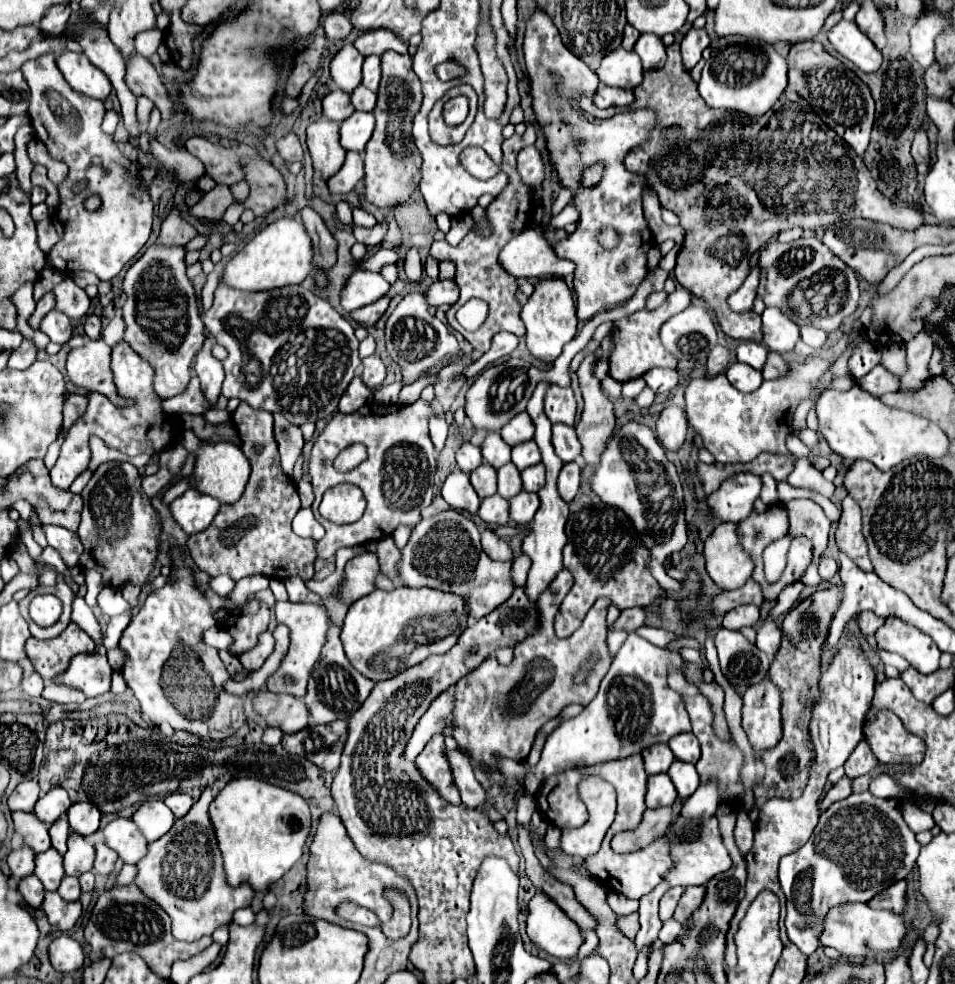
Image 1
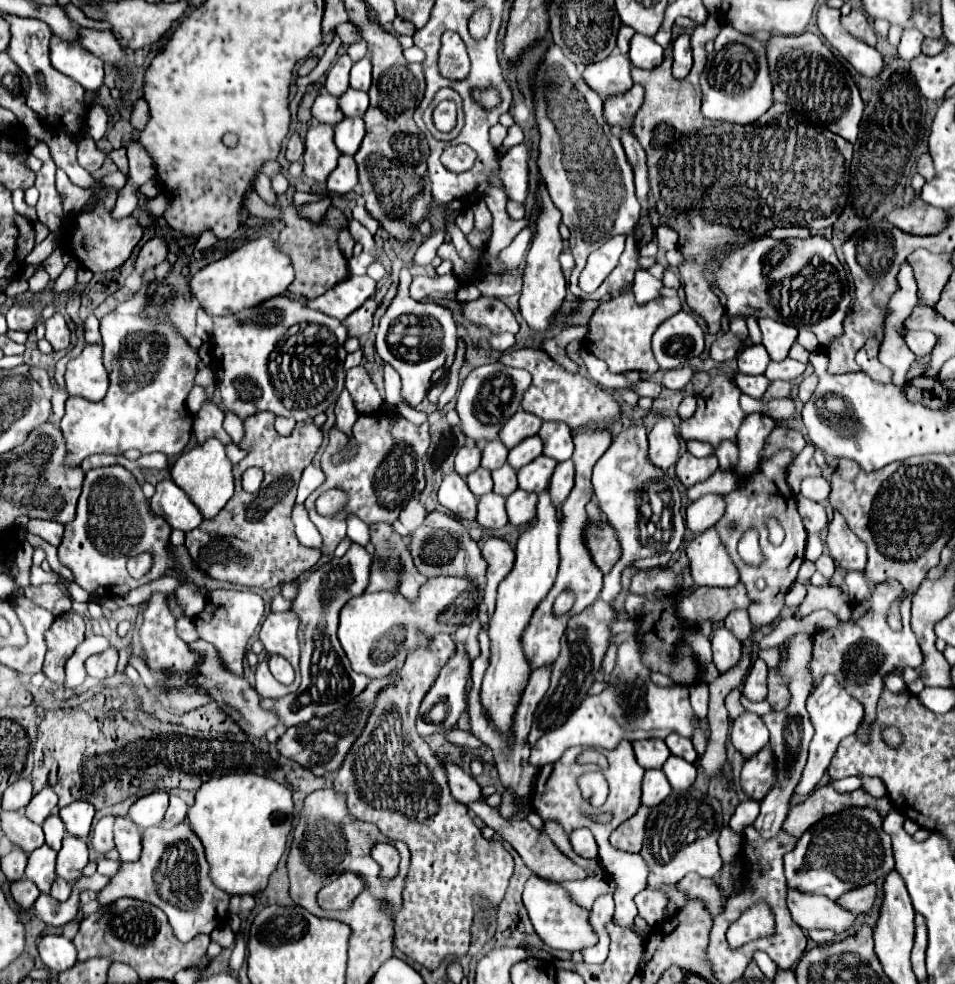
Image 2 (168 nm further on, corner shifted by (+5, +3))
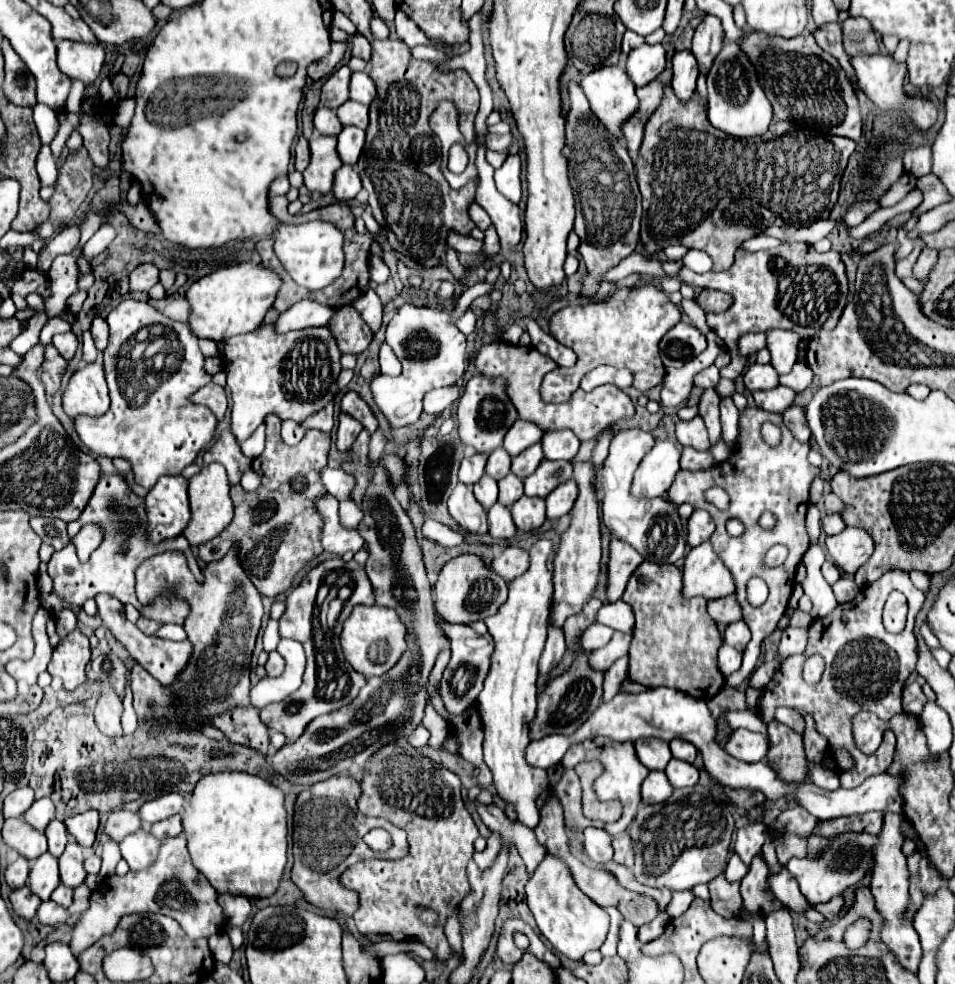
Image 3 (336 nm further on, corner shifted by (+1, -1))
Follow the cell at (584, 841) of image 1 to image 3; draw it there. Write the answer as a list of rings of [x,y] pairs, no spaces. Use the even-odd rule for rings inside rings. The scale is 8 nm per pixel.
[[[584,829],[584,849],[592,861],[608,863],[614,855],[612,835],[608,835],[604,829]]]

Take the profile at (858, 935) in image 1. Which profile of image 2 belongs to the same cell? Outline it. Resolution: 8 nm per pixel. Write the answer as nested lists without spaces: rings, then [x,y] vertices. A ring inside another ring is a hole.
[[[788,889],[788,909],[794,923],[806,931],[830,929],[836,935],[852,935],[858,925],[858,915],[852,915],[836,901],[828,897],[798,893],[796,889]]]

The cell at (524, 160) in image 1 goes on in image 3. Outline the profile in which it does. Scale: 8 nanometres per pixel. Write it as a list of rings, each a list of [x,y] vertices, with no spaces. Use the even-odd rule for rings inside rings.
[[[508,155],[504,165],[496,169],[494,173],[496,189],[512,203],[518,203],[522,197],[520,189],[520,157],[518,155]]]

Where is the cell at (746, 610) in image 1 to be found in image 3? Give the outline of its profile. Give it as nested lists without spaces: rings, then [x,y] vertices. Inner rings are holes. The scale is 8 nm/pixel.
[[[736,621],[736,623],[726,627],[726,631],[724,631],[724,643],[726,645],[732,645],[734,649],[742,651],[748,645],[748,641],[750,641],[750,629],[744,621]]]

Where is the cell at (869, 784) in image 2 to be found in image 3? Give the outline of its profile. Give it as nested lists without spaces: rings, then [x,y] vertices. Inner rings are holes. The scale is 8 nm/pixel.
[[[890,569],[886,571],[878,581],[872,585],[864,587],[854,601],[836,605],[836,609],[822,617],[816,619],[810,629],[808,629],[808,645],[802,655],[792,655],[788,657],[778,673],[772,677],[772,681],[764,687],[762,699],[758,703],[758,717],[768,723],[774,721],[774,711],[778,707],[796,707],[812,715],[816,723],[816,731],[828,739],[830,749],[846,749],[852,757],[852,769],[848,771],[838,771],[840,777],[840,787],[852,789],[858,787],[866,777],[874,773],[884,773],[896,751],[896,737],[894,733],[884,733],[882,745],[872,753],[864,755],[860,753],[850,739],[850,733],[836,733],[836,723],[848,723],[850,717],[860,713],[860,711],[872,711],[880,719],[890,721],[896,713],[902,713],[902,687],[910,673],[916,669],[916,637],[912,633],[914,627],[914,617],[920,611],[924,603],[924,593],[918,591],[908,573],[900,569]],[[890,591],[902,591],[908,597],[908,621],[902,633],[892,635],[884,629],[882,625],[882,609],[886,603],[886,597]],[[810,655],[824,655],[826,661],[826,671],[822,675],[822,681],[816,685],[808,685],[802,679],[802,665],[806,657]]]

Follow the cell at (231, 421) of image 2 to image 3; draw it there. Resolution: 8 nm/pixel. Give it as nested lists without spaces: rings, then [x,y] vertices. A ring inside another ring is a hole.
[[[260,425],[254,433],[252,433],[252,437],[250,439],[246,439],[240,447],[242,447],[242,453],[246,455],[246,457],[258,457],[262,451],[264,451],[264,441],[266,441],[266,427],[264,425]]]

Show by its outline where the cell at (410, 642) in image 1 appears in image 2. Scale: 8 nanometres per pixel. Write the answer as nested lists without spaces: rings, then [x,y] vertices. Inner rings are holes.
[[[434,577],[434,579],[426,581],[420,587],[420,593],[414,601],[402,597],[398,591],[362,593],[358,597],[352,597],[342,607],[338,639],[340,639],[342,649],[346,651],[350,663],[352,663],[352,669],[356,673],[362,673],[370,679],[382,679],[382,677],[392,675],[392,671],[398,671],[412,651],[426,647],[438,633],[450,633],[452,635],[460,625],[474,621],[478,617],[478,605],[480,603],[482,603],[482,593],[468,579],[458,579],[458,577]]]

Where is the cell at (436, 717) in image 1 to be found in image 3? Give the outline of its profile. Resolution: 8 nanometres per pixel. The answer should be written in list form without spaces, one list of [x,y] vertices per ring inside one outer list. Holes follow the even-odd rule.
[[[436,615],[439,625],[442,625],[444,633],[450,637],[452,641],[452,659],[448,663],[448,667],[444,669],[444,677],[442,677],[442,699],[444,699],[444,707],[450,713],[462,713],[468,705],[472,705],[476,701],[476,697],[482,691],[482,683],[488,675],[490,669],[490,657],[492,657],[492,649],[494,649],[494,641],[492,635],[478,635],[476,631],[472,631],[466,625],[448,625],[446,621]]]

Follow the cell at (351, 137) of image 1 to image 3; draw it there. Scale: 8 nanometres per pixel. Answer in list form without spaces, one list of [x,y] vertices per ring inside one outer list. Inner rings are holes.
[[[344,127],[342,133],[338,135],[338,155],[342,163],[346,165],[356,165],[362,147],[364,147],[364,137],[366,133],[358,127]]]

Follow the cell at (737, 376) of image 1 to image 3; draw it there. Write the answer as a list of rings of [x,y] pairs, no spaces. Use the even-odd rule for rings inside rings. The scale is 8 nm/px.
[[[778,385],[776,389],[768,389],[768,391],[756,391],[754,393],[754,401],[760,409],[764,411],[772,411],[772,413],[784,413],[792,403],[794,403],[796,393],[788,387]]]

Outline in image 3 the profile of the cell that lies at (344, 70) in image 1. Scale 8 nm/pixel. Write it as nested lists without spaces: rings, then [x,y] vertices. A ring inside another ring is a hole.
[[[342,65],[338,71],[334,71],[322,85],[322,105],[328,105],[330,109],[338,109],[344,101],[348,101],[348,83],[350,83],[352,71],[348,65]]]

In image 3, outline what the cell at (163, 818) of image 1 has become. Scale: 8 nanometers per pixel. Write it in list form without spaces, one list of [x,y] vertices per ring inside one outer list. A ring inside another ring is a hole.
[[[170,793],[164,797],[158,797],[154,801],[146,801],[140,807],[140,817],[144,821],[144,825],[152,825],[158,821],[164,821],[176,813],[180,813],[184,803],[184,797],[180,793]]]

